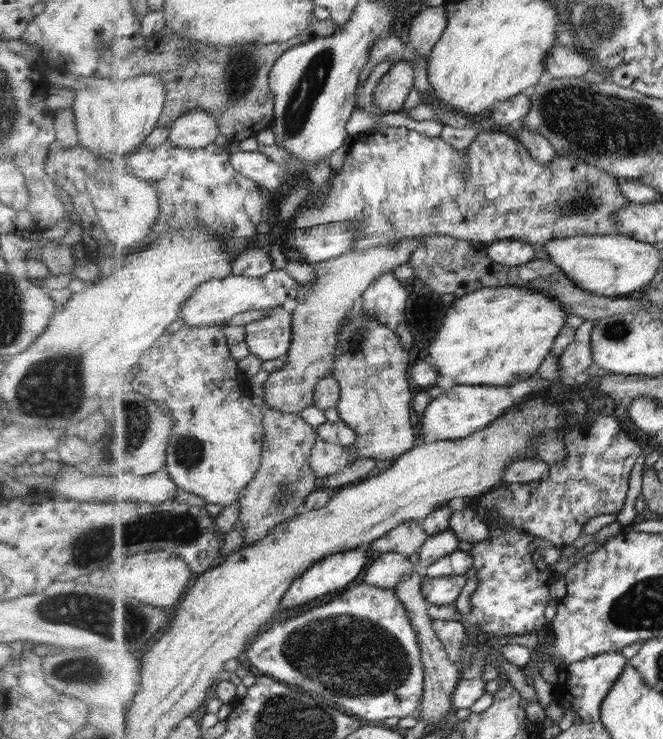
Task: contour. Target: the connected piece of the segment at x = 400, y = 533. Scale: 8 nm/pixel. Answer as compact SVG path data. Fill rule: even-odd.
M407 522L375 540L368 549L376 554L393 552L408 558L413 553L419 554L429 538L422 522Z

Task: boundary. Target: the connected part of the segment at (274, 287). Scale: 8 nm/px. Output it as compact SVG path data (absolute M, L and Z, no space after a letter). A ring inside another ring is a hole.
M284 269L273 270L262 278L235 274L221 279L214 278L195 291L195 294L181 308L179 316L185 325L192 327L221 325L245 311L291 306L300 296L300 289L299 282L287 274Z

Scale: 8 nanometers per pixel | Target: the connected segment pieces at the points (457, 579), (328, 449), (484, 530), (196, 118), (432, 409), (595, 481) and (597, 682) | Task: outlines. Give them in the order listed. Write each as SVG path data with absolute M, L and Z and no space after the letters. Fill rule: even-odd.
M455 575L450 577L424 576L422 591L430 604L453 605L467 584L467 576Z
M320 436L311 452L310 463L319 481L341 474L353 462L351 448L325 441Z
M468 503L465 504L464 510L454 512L450 523L450 530L455 531L455 535L467 543L486 542L491 540L491 530L479 516L474 508Z
M195 108L178 118L169 128L168 141L177 148L207 148L221 136L217 118L205 109Z
M455 384L450 389L444 390L443 393L441 393L438 397L435 397L433 400L431 400L431 402L429 403L429 406L427 406L425 412L423 412L423 418L420 419L419 423L416 423L416 427L418 428L418 433L420 436L420 441L422 440L421 436L425 434L426 431L438 433L439 434L438 438L441 441L466 439L468 436L475 434L475 432L482 431L484 428L489 427L489 424L493 423L502 415L506 415L513 406L515 406L515 400L511 399L511 388L509 388L509 385L491 386L491 385L469 385L469 384L457 385Z
M597 414L587 422L585 428L565 428L561 435L569 453L565 461L552 464L544 478L527 484L504 482L481 495L480 499L482 509L497 512L513 529L533 534L537 539L545 539L557 548L573 545L591 518L623 511L628 500L631 473L643 453L641 446L623 431L621 422L615 415Z
M606 652L592 657L587 657L579 662L561 665L559 667L559 678L554 688L554 698L560 703L567 702L573 712L585 722L601 721L601 704L607 694L611 692L611 688L615 686L615 682L619 680L619 676L623 674L625 666L629 661L620 652Z

